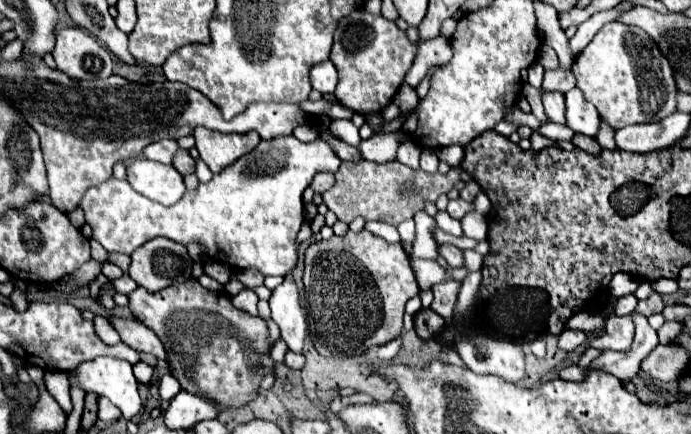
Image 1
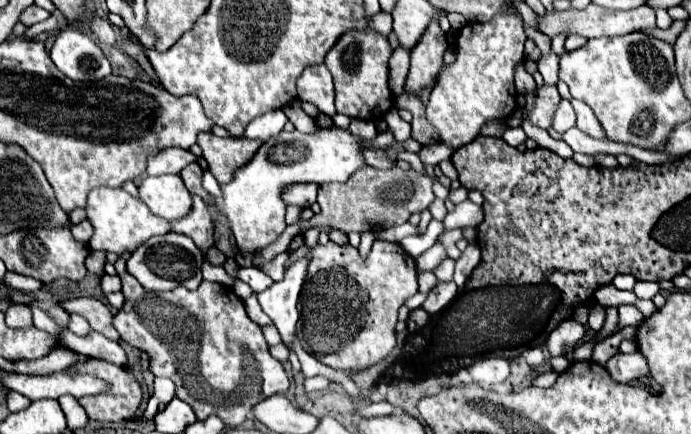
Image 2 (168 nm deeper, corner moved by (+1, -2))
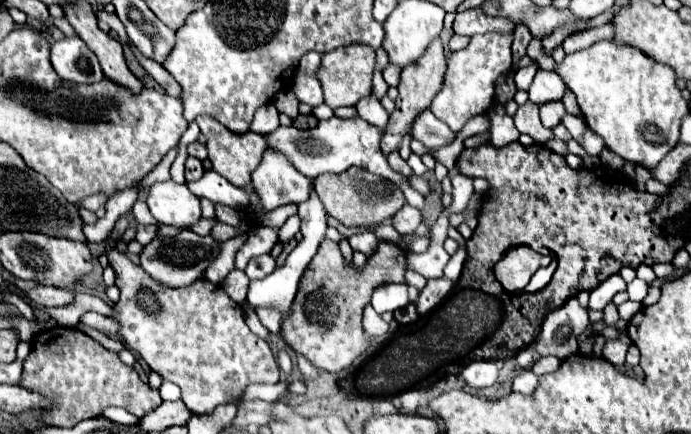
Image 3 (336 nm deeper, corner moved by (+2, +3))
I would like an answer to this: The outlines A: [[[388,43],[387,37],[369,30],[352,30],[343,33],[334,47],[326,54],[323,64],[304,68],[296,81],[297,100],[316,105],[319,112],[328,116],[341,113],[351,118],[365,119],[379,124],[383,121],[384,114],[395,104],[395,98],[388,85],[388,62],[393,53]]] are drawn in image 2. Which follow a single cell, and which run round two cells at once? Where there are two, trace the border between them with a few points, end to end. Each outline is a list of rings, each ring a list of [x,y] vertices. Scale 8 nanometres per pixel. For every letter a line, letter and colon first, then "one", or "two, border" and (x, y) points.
A: two, border (323, 64), (332, 78), (334, 108), (336, 112)

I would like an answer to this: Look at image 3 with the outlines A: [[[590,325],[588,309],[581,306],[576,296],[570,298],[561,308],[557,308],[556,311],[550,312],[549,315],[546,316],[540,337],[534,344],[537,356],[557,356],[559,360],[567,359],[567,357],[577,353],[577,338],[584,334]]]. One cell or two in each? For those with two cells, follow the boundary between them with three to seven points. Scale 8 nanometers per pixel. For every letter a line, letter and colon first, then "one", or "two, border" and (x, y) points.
A: one

